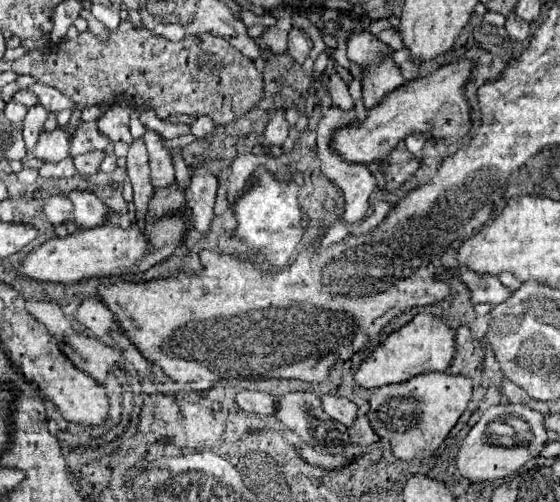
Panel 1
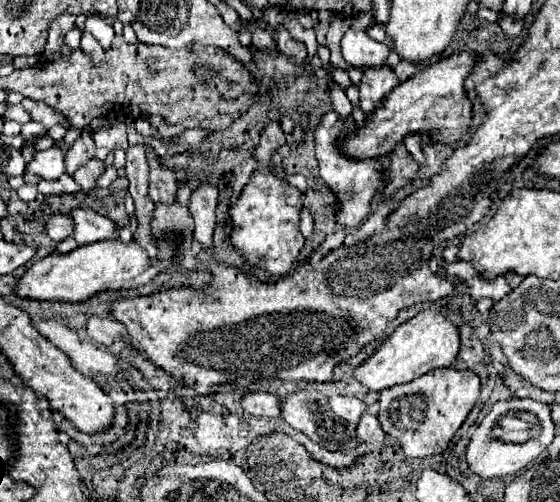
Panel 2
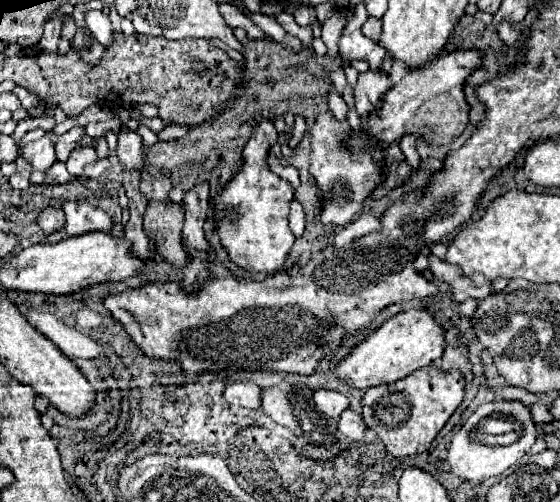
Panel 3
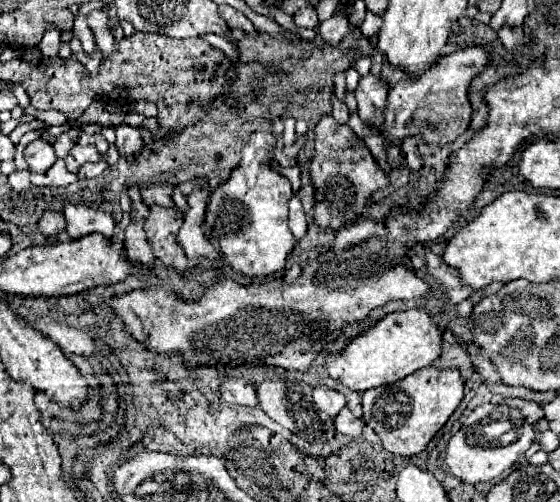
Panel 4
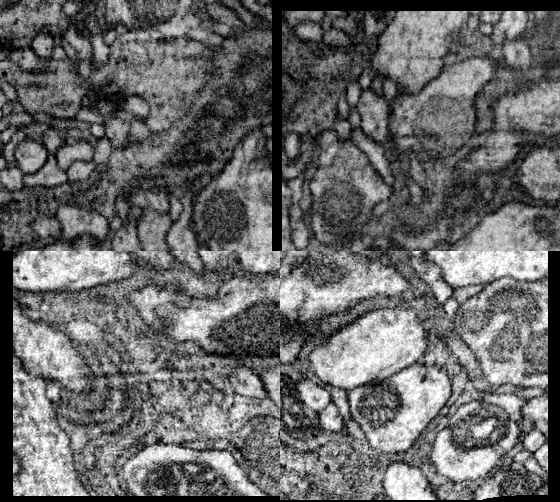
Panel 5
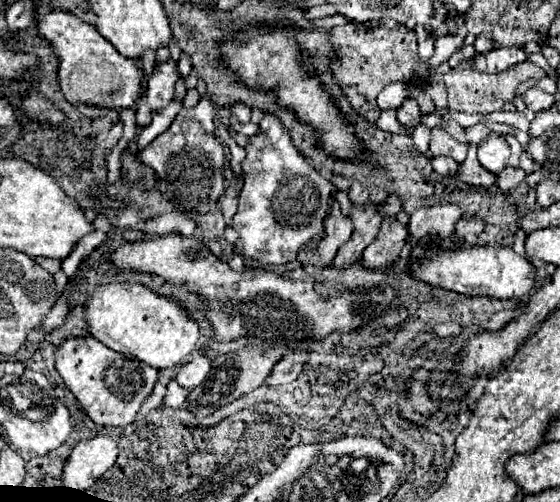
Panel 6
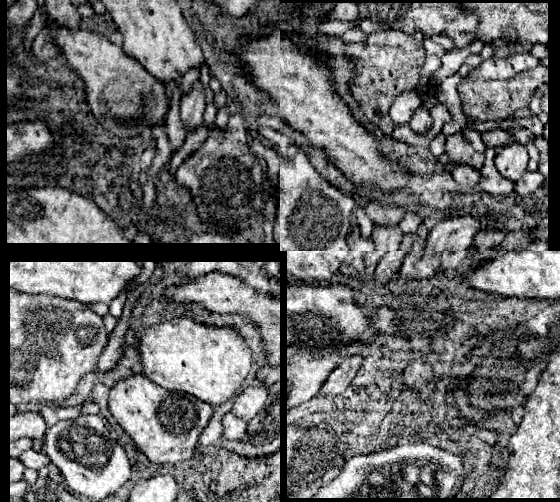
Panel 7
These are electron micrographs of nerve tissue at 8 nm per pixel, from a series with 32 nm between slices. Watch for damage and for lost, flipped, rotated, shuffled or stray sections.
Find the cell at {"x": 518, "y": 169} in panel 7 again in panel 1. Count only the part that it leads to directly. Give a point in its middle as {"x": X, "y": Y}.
{"x": 54, "y": 146}

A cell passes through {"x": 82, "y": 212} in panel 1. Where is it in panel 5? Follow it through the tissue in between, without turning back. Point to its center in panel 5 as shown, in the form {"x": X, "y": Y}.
{"x": 75, "y": 221}

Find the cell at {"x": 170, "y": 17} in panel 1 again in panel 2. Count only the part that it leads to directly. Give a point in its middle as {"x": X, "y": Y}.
{"x": 165, "y": 13}

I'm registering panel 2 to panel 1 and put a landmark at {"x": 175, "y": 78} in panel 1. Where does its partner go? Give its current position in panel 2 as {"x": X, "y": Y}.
{"x": 170, "y": 88}

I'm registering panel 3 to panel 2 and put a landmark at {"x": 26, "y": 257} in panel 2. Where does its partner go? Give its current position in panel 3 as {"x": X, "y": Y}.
{"x": 16, "y": 245}

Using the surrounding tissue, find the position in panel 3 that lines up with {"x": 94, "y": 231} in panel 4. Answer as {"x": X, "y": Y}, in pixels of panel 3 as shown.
{"x": 94, "y": 231}

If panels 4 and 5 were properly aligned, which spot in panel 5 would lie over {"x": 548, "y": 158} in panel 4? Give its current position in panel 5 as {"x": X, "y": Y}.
{"x": 550, "y": 169}

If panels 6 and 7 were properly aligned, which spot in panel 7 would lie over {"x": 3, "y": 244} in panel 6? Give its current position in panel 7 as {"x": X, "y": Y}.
{"x": 48, "y": 290}

